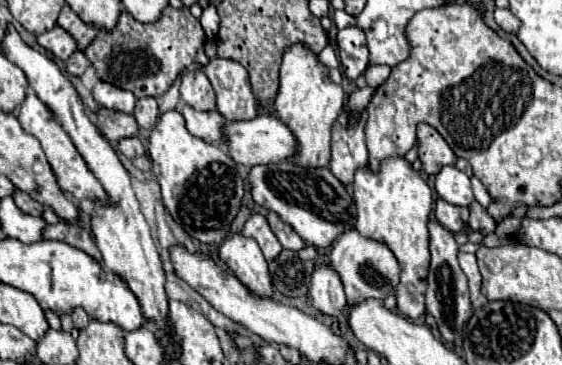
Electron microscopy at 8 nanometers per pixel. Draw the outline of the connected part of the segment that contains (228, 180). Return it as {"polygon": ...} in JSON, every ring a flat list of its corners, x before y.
{"polygon":[[169,110,159,116,159,122,149,136,149,156,153,162,153,174,161,186,163,204,173,220,191,236,205,244,219,244,229,236,229,226,241,206,243,180,237,172,237,164,221,148,207,144,193,136,185,128,181,112]]}

